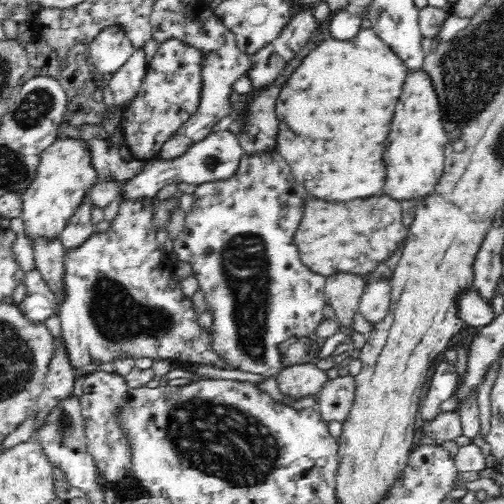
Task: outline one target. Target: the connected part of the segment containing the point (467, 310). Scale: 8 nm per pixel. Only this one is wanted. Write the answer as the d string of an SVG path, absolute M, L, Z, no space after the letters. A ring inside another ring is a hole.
M468 288L456 296L457 314L467 326L484 327L497 318L493 305L482 298L476 290Z

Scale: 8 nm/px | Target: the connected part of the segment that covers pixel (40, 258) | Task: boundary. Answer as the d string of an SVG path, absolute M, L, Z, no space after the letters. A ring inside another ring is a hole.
M37 237L30 241L34 249L35 266L49 289L62 300L62 274L64 274L65 247L61 238Z

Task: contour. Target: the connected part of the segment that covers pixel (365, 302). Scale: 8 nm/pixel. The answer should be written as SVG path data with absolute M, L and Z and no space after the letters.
M368 279L359 302L359 313L376 326L386 318L390 309L390 283L384 279Z

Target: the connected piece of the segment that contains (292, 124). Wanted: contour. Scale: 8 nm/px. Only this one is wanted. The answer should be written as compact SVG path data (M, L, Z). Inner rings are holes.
M361 28L358 34L354 38L350 38L350 40L338 40L332 36L328 37L326 41L320 43L318 48L310 51L310 54L302 60L302 64L297 68L298 70L292 76L289 76L290 80L286 81L286 86L282 88L276 101L276 114L278 122L280 122L276 149L290 165L294 179L302 184L307 192L312 194L312 198L316 199L324 198L324 200L342 202L342 200L352 200L352 198L364 198L368 194L372 196L374 192L380 194L380 190L384 186L384 176L386 176L386 168L384 168L384 162L382 162L384 140L390 134L390 124L392 124L392 118L394 118L394 106L398 102L398 96L400 96L402 86L404 86L406 74L409 73L408 69L406 66L402 66L400 57L381 38L378 38L378 35L371 28Z

